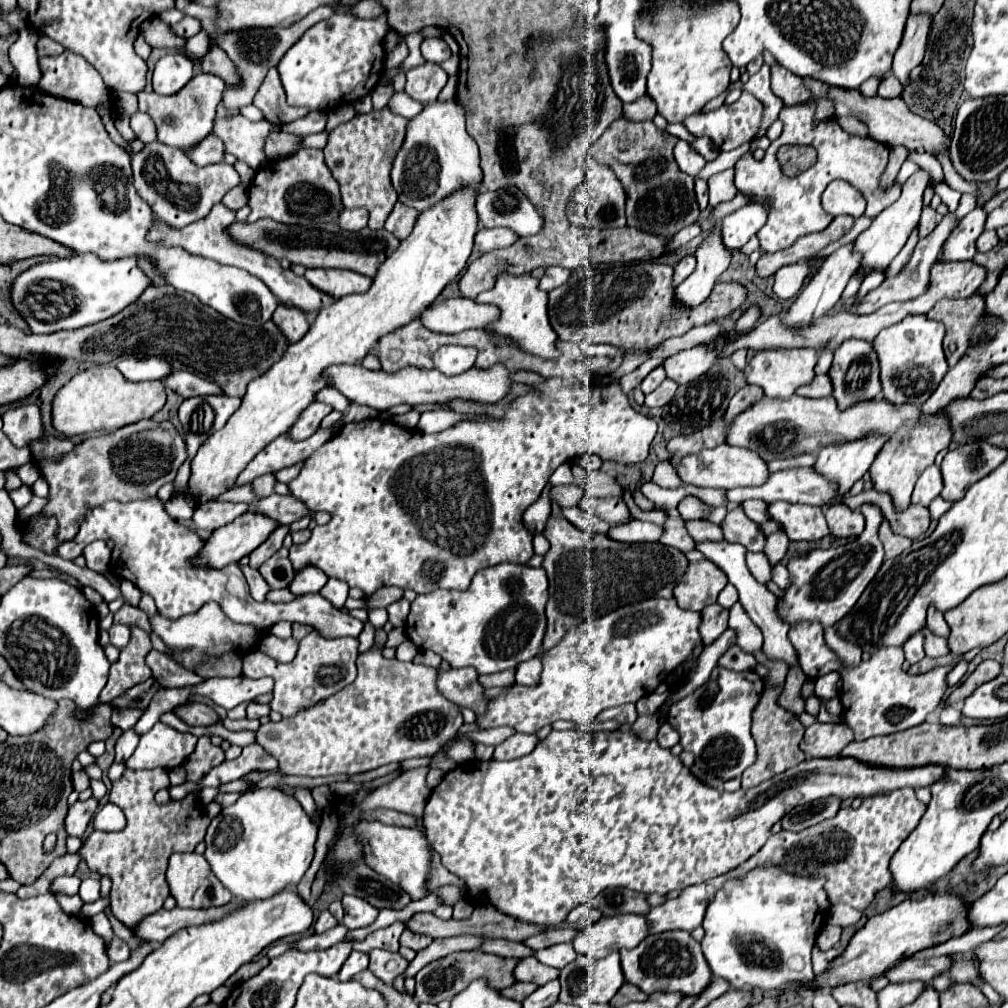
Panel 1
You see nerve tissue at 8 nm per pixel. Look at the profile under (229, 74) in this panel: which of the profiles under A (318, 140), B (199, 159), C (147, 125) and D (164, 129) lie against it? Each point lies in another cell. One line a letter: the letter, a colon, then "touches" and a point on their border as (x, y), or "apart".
A: apart
B: apart
C: apart
D: touches (217, 77)

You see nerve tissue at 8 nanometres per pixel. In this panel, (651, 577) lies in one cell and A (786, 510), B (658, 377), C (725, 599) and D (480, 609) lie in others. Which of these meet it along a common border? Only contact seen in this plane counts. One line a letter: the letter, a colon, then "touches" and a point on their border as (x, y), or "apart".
A: apart
B: apart
C: apart
D: touches (544, 606)

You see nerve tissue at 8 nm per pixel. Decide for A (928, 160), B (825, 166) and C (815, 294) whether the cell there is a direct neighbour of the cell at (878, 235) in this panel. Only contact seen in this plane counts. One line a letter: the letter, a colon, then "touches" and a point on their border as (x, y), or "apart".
A: touches (929, 174)
B: touches (889, 204)
C: touches (858, 254)

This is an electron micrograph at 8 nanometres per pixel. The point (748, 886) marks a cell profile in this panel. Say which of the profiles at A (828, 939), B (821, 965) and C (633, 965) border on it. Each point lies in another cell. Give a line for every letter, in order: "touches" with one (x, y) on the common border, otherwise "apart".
A: touches (817, 936)
B: touches (811, 962)
C: touches (705, 960)

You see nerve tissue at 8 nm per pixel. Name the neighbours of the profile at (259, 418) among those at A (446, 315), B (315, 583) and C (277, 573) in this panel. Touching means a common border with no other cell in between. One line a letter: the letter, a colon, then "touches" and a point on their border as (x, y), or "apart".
A: touches (425, 309)
B: apart
C: apart

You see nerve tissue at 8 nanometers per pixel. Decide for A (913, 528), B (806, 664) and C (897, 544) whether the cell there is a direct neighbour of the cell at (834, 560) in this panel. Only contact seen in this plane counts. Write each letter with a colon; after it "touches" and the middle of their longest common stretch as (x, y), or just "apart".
A: touches (873, 503)
B: touches (807, 622)
C: touches (881, 540)

